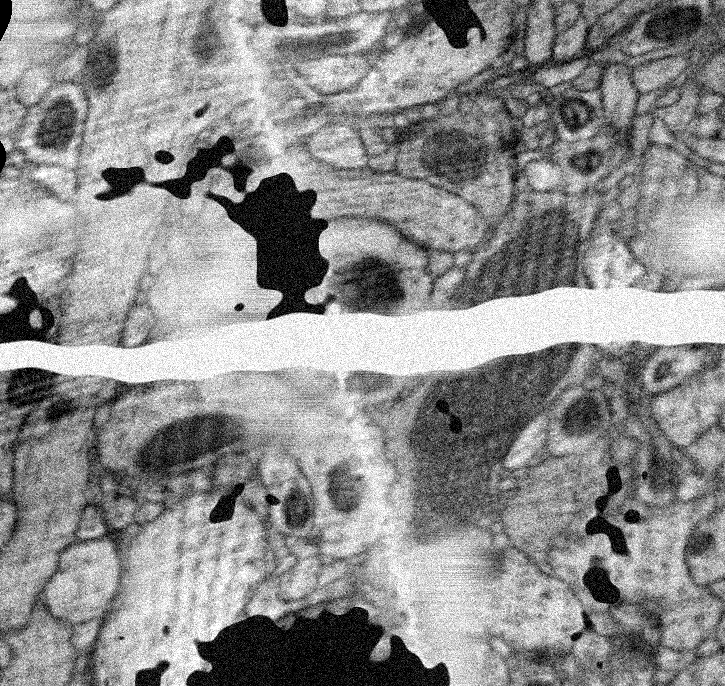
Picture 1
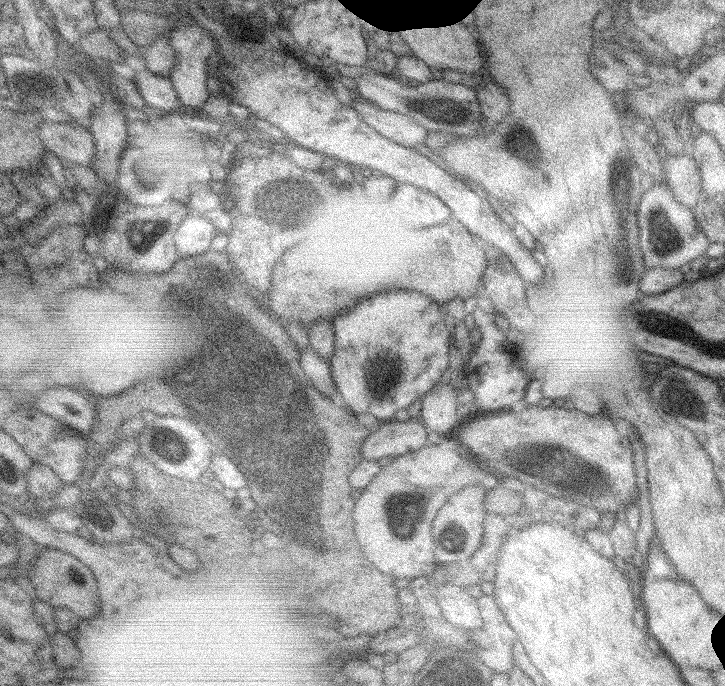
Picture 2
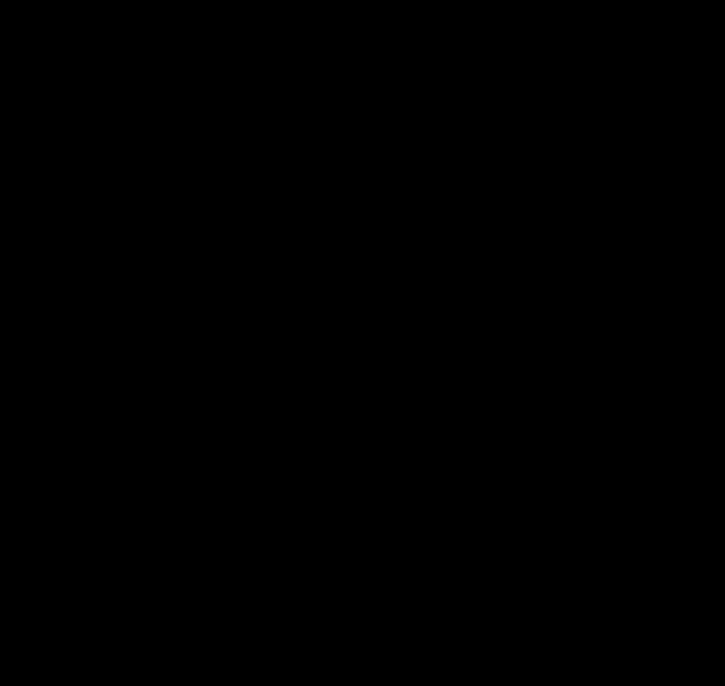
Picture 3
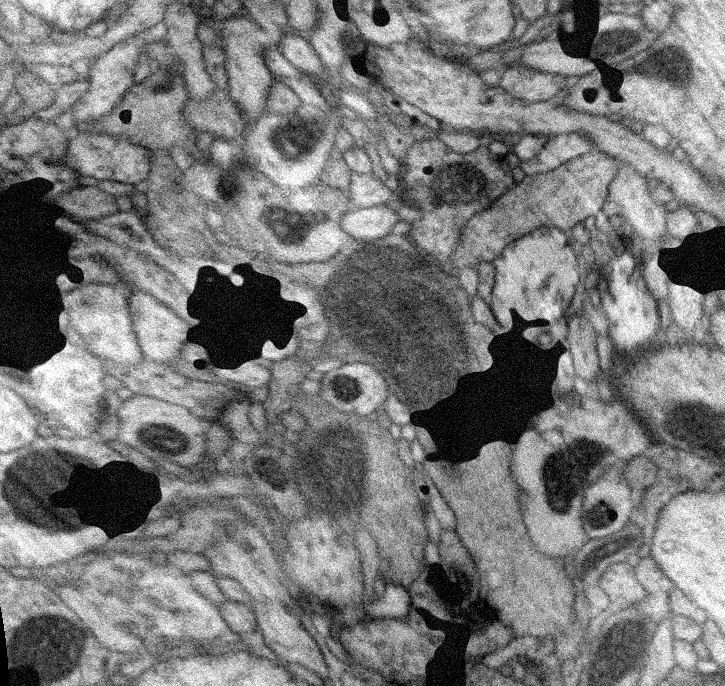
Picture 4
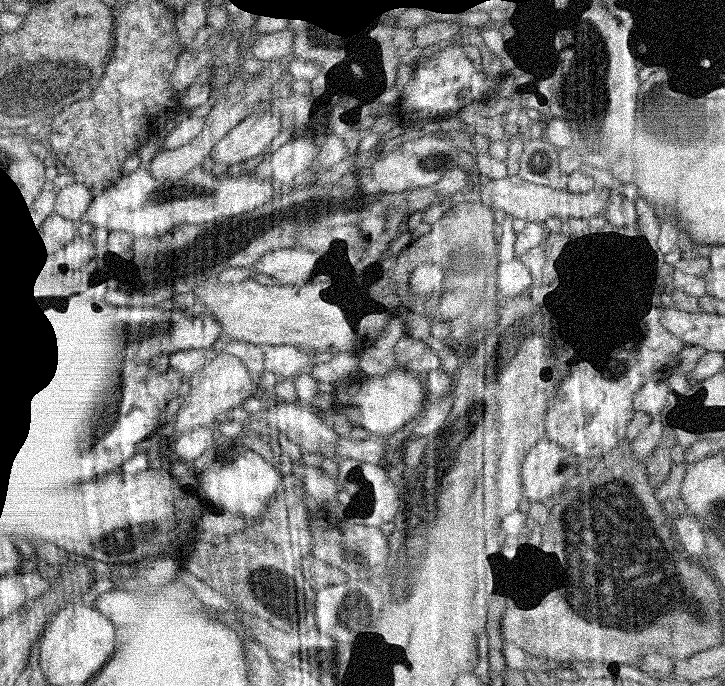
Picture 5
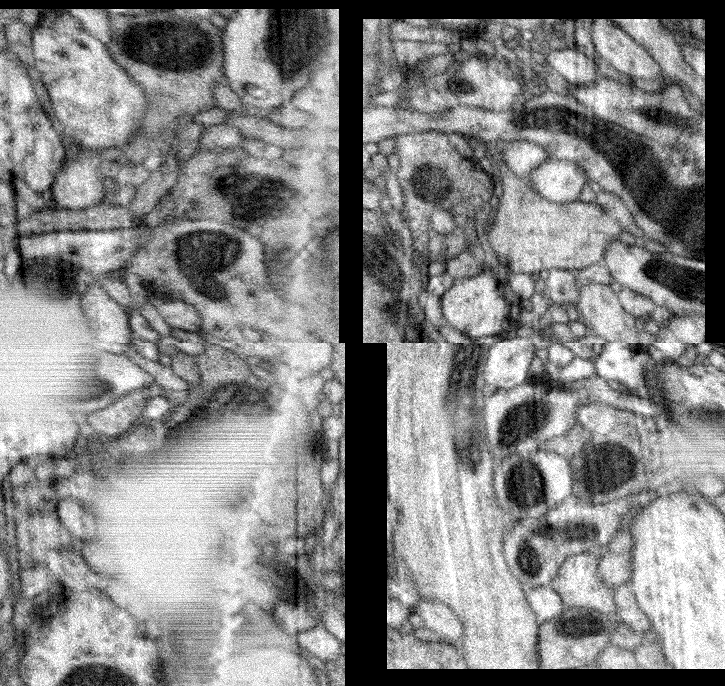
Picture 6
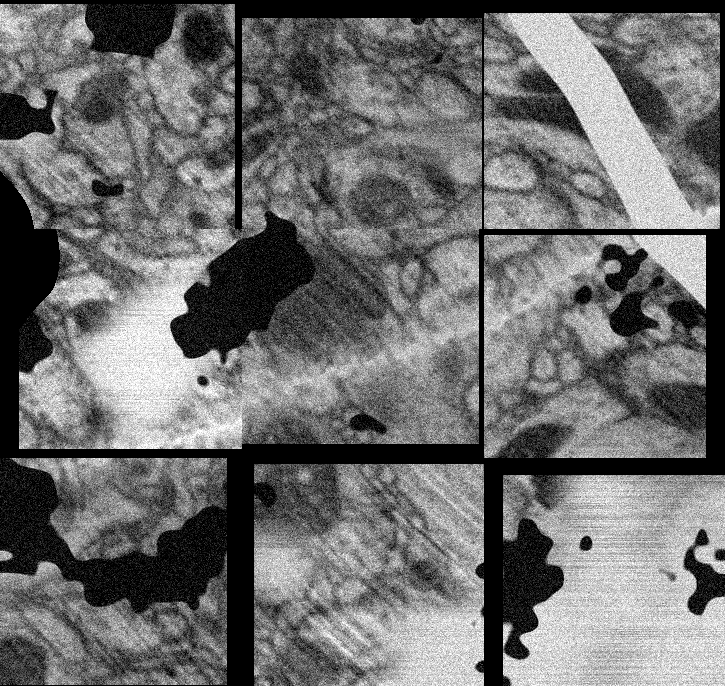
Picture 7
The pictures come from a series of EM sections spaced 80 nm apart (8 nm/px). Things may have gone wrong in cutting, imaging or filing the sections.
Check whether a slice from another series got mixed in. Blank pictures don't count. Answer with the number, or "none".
none

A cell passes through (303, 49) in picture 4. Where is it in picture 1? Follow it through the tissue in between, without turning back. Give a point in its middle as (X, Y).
(565, 44)

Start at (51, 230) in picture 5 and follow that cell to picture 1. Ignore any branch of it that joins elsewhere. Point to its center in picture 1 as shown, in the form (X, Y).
(14, 59)

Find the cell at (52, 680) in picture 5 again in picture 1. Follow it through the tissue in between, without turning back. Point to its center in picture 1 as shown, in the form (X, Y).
(88, 577)

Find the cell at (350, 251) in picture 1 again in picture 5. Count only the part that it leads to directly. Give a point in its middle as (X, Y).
(380, 405)

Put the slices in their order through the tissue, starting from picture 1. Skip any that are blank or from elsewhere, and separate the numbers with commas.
1, 2, 4, 7, 6, 5

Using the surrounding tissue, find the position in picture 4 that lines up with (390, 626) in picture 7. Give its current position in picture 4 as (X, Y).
(427, 651)

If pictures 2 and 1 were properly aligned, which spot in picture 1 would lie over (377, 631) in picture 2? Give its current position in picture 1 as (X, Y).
(377, 603)

